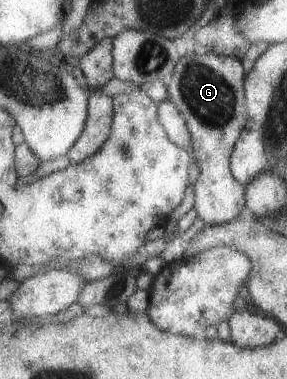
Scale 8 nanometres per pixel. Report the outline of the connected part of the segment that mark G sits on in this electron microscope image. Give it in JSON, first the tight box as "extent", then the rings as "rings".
{"extent":[167,52,248,226],"rings":[[[213,52],[204,55],[186,53],[178,61],[174,74],[167,82],[167,98],[182,113],[192,137],[190,147],[199,167],[199,176],[193,185],[194,207],[207,226],[222,225],[236,220],[247,208],[247,186],[240,183],[231,171],[231,156],[248,121],[244,77],[247,77],[244,65],[237,57],[216,55]]]}

